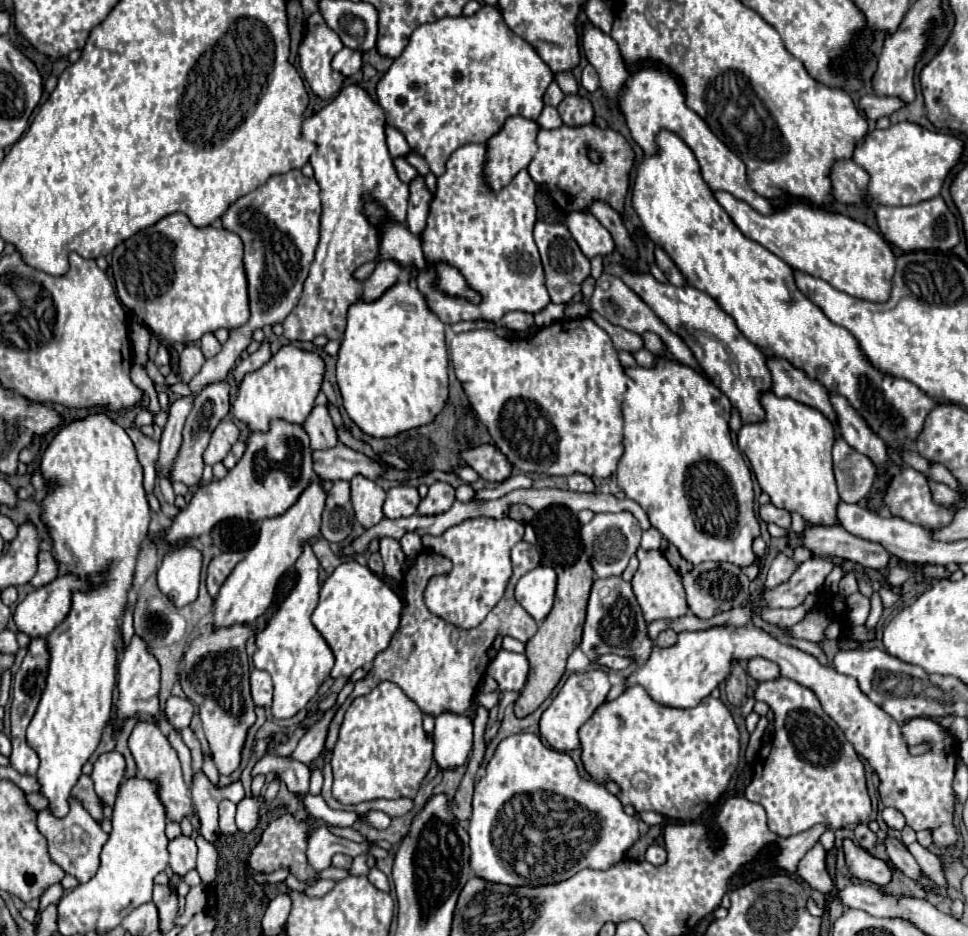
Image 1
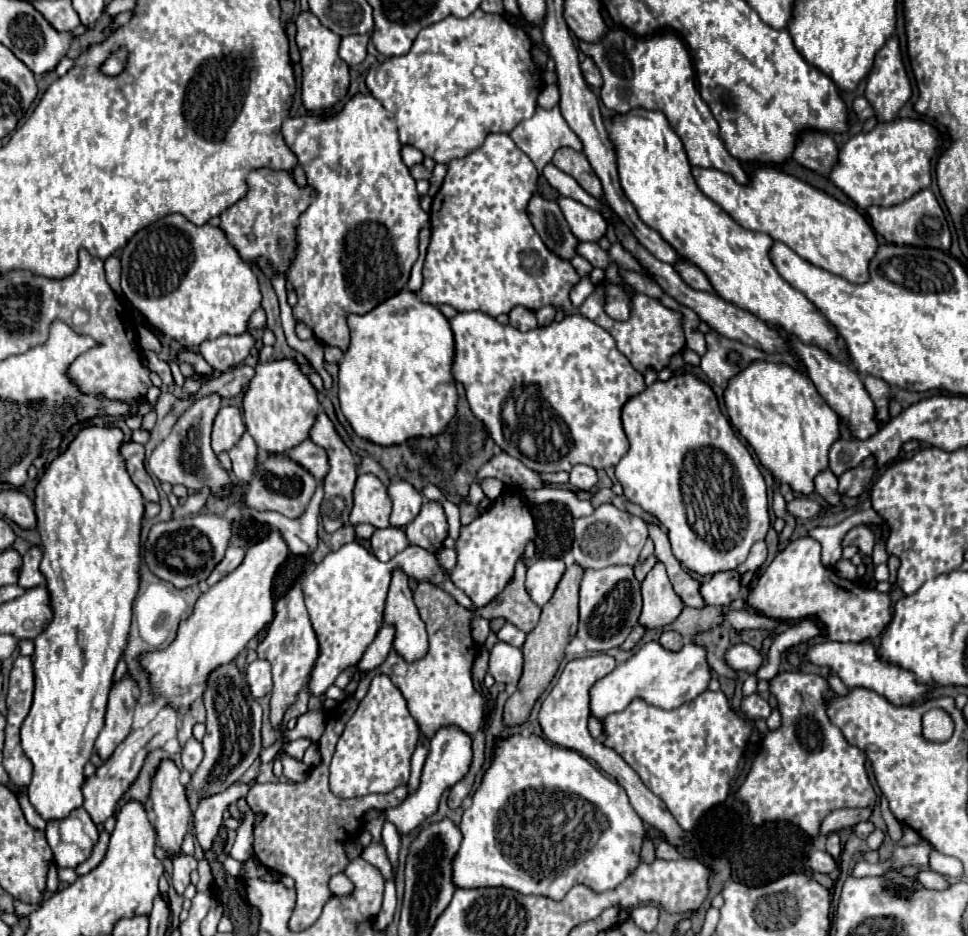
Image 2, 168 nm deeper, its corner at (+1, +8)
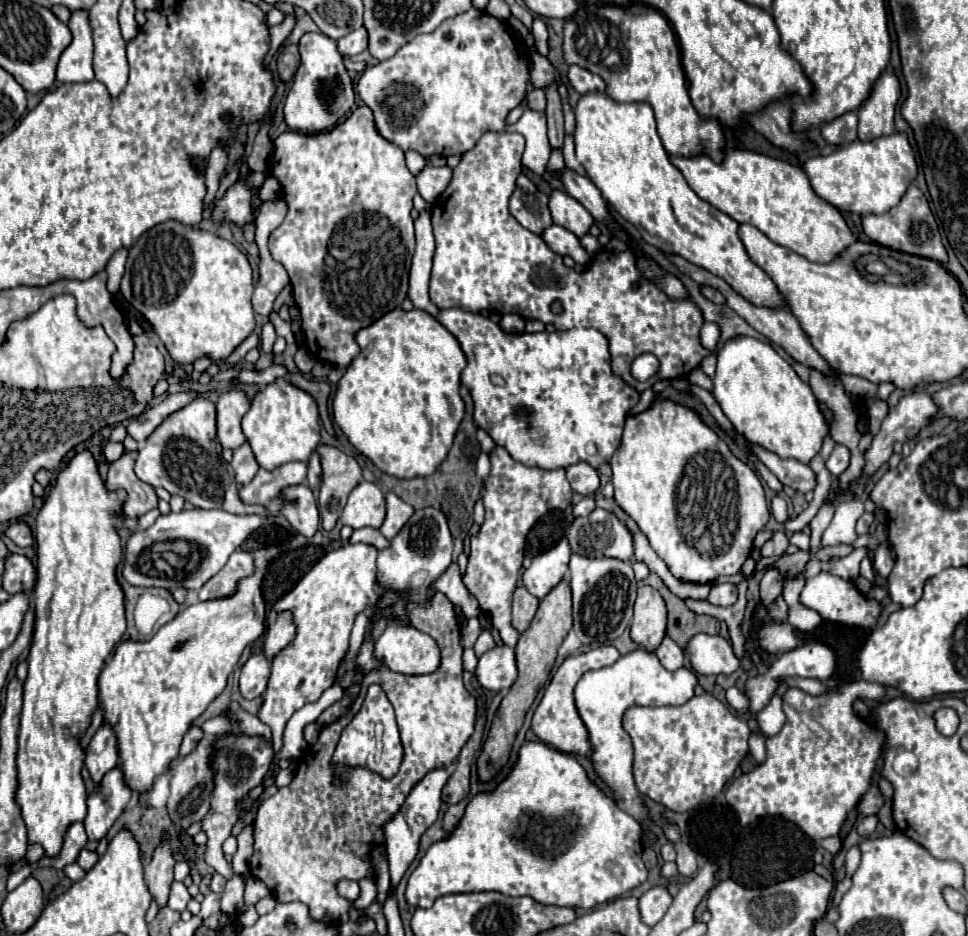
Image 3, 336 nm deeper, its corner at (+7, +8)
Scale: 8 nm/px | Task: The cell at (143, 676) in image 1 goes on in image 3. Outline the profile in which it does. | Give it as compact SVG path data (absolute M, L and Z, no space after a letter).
M102 727L94 733L88 749L86 749L86 767L92 779L98 783L106 771L118 765L118 741L112 727Z

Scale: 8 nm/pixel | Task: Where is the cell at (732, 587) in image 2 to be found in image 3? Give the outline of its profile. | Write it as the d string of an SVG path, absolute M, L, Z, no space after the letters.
M732 583L712 585L712 587L710 587L710 595L708 595L708 603L728 607L728 605L732 605L732 603L736 601L736 597L738 597L736 585L732 585Z

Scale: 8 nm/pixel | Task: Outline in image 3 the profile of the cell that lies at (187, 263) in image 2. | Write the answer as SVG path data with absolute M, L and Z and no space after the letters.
M166 221L146 231L130 249L126 271L120 283L124 299L138 309L154 327L176 363L194 363L198 357L208 355L212 359L228 357L254 329L252 309L252 269L244 253L230 241L196 227L188 227L180 221Z

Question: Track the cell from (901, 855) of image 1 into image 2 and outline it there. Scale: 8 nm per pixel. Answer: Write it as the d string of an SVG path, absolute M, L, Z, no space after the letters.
M918 871L918 881L924 885L924 887L928 887L928 889L948 889L950 887L950 883L942 877L942 875L938 875L938 873L932 873L932 871Z

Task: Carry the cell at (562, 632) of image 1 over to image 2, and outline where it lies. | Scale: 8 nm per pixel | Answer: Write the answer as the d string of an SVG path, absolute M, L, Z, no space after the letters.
M576 563L568 565L552 599L542 607L542 615L540 615L538 625L526 637L526 643L522 647L524 673L520 677L518 691L514 695L510 695L510 699L506 701L506 707L504 707L504 725L508 725L508 727L522 725L530 717L530 711L532 711L536 699L546 691L546 687L554 679L558 665L564 657L564 649L570 643L570 637L576 635L576 629L578 629L578 587L580 587L582 573L584 573L584 569L580 565L576 565Z

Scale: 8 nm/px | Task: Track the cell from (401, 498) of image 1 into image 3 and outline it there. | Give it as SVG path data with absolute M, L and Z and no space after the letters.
M392 491L386 495L386 519L380 527L380 533L386 537L386 539L392 539L402 527L404 523L412 517L414 513L414 507L410 507L406 501L398 499L398 495L394 495Z

